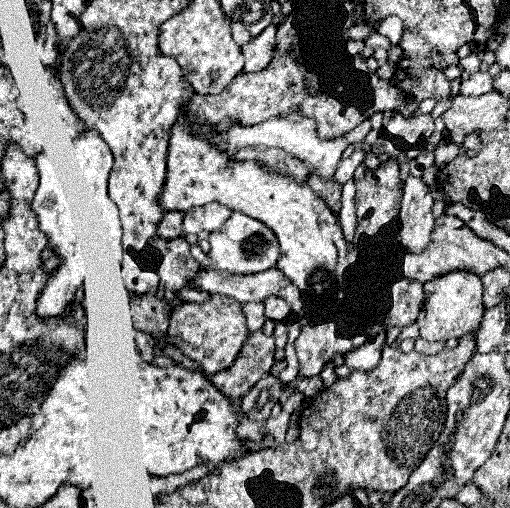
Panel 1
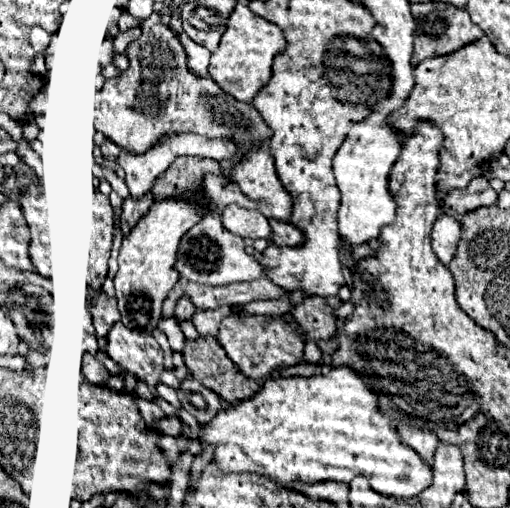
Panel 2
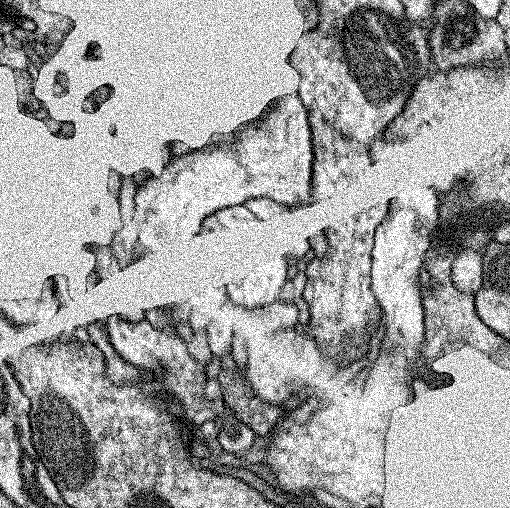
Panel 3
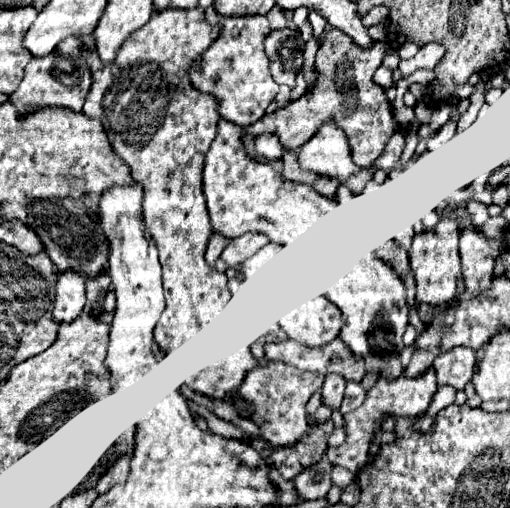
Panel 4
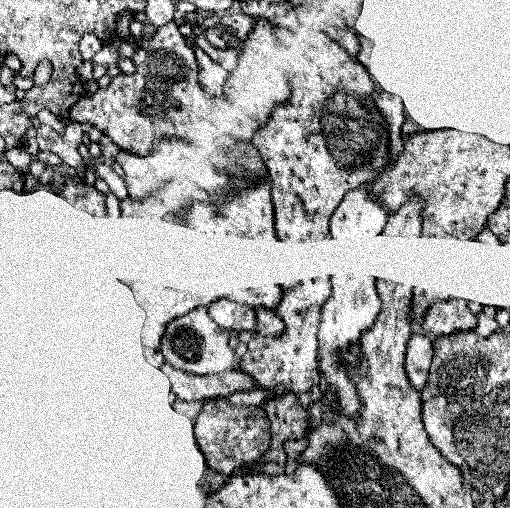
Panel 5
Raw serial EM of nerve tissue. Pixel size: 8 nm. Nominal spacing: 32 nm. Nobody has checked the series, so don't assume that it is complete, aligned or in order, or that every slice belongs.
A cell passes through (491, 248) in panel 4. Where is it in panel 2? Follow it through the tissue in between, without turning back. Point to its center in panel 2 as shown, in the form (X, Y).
(10, 234)

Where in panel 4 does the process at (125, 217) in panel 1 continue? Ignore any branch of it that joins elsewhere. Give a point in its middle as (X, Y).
(162, 127)

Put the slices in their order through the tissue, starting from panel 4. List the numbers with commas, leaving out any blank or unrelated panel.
4, 3, 1, 5, 2

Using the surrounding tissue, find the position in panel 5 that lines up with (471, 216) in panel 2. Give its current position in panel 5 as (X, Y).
(447, 339)

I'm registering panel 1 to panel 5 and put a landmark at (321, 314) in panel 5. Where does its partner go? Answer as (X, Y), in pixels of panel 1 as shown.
(117, 217)

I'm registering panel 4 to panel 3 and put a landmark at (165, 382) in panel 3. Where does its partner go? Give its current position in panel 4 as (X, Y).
(383, 432)

